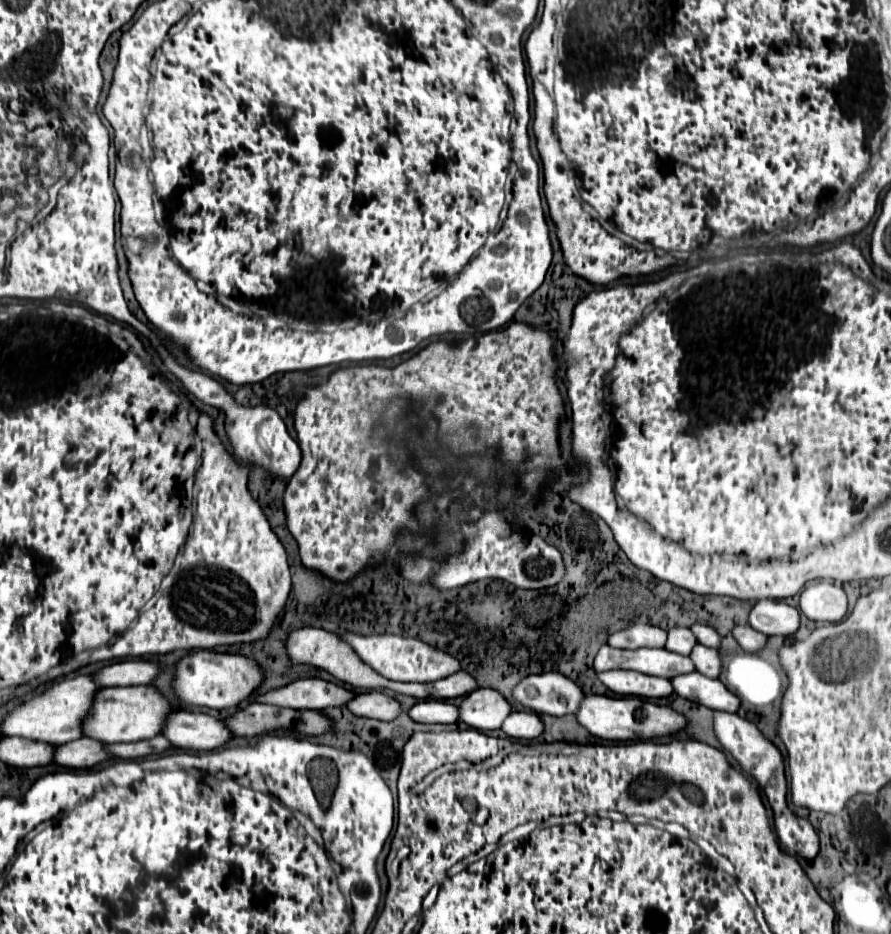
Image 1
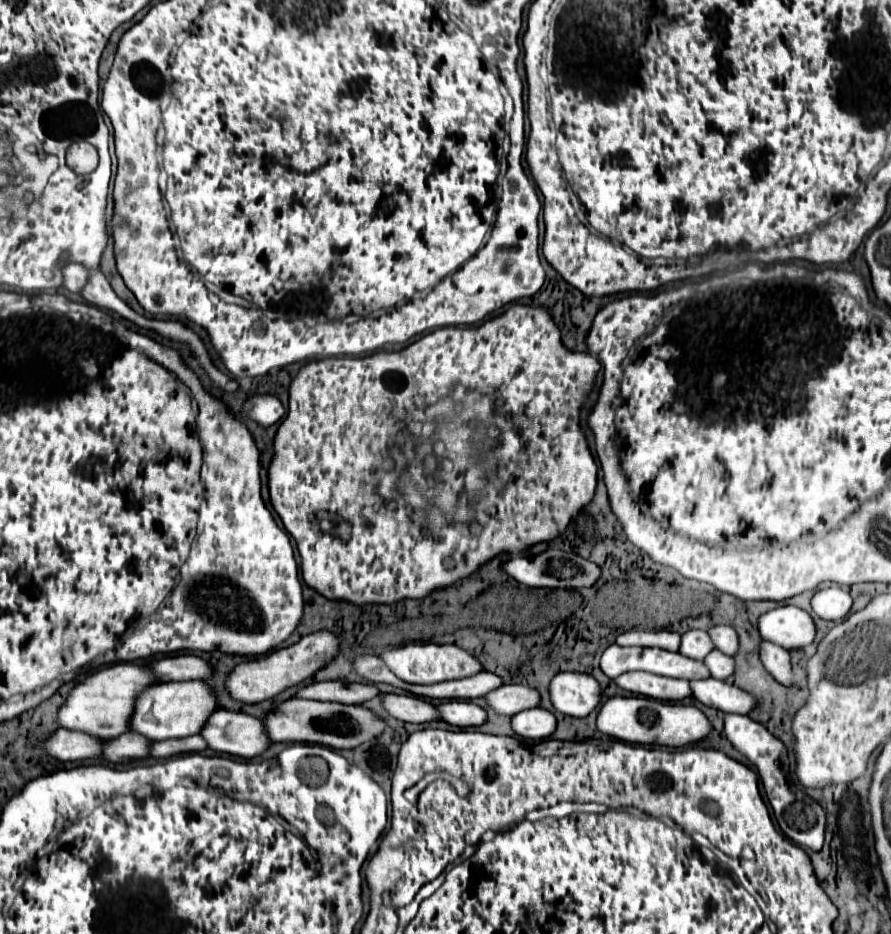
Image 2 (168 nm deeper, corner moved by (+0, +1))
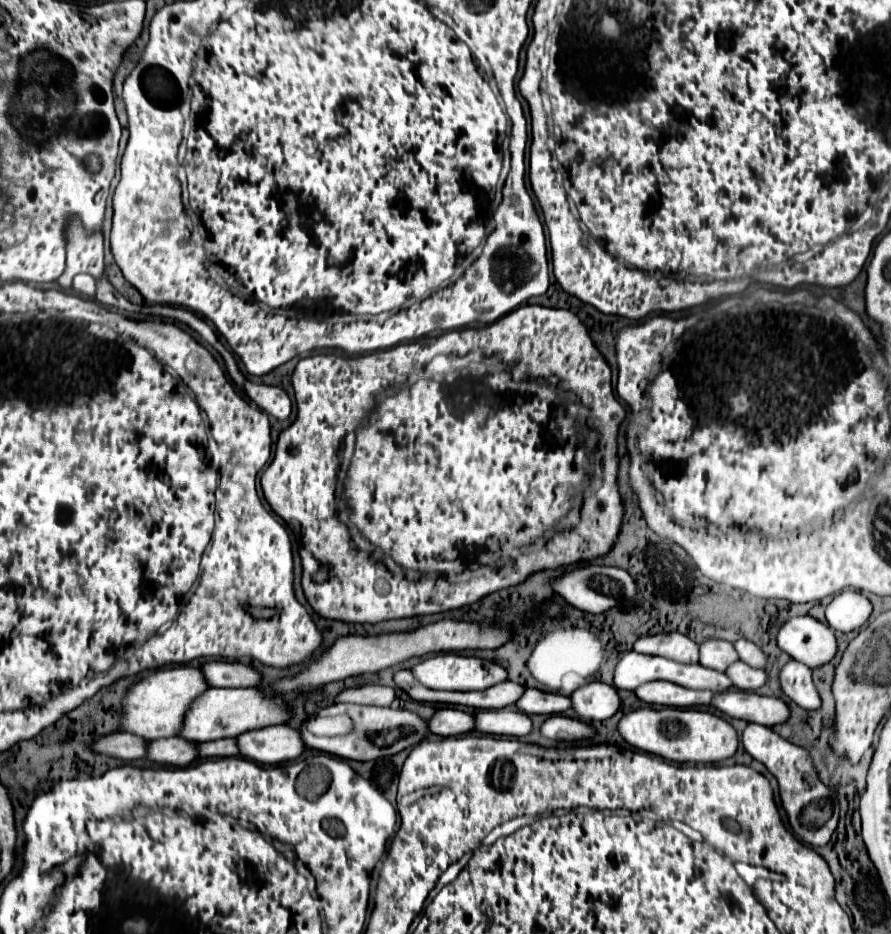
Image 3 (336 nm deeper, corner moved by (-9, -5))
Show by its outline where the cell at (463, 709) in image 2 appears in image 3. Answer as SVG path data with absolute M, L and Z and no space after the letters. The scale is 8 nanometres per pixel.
M483 710L475 714L477 732L497 734L497 736L527 736L533 730L533 722L523 712L513 710Z

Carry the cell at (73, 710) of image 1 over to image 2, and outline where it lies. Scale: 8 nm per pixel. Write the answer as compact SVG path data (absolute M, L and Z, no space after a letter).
M114 664L114 666L102 668L70 690L66 702L56 712L56 724L58 728L80 730L100 740L116 738L118 734L128 732L128 720L132 714L134 698L138 696L138 690L144 690L150 684L154 684L154 680L146 666Z

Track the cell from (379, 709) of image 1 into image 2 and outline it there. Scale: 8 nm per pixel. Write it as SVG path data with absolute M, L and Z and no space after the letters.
M382 694L382 708L396 720L402 722L428 722L438 720L434 704L406 694Z

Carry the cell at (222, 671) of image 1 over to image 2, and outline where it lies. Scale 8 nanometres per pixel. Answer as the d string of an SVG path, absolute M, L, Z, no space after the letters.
M316 632L310 636L304 636L300 642L274 650L272 654L258 656L246 662L240 662L232 668L232 672L226 676L226 690L232 700L244 702L244 704L256 704L262 700L268 700L276 694L280 694L284 688L296 686L298 682L310 678L316 670L326 666L338 652L338 640L330 632Z

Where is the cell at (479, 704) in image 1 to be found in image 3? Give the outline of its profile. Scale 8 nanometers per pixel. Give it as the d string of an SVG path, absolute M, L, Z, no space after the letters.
M527 688L517 706L525 714L563 714L571 708L571 700L561 694Z

